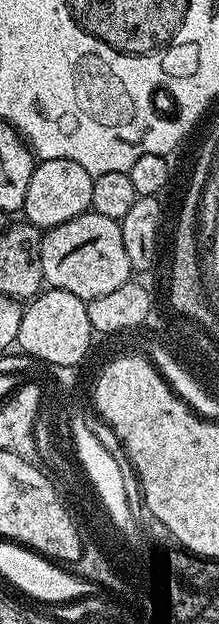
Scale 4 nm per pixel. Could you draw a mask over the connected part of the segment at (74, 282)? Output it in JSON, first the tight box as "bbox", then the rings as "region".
{"bbox":[40,211,134,303],"region":[[[91,211],[47,230],[40,239],[40,258],[45,282],[53,289],[78,295],[85,303],[122,287],[134,273],[122,244],[120,222]]]}

